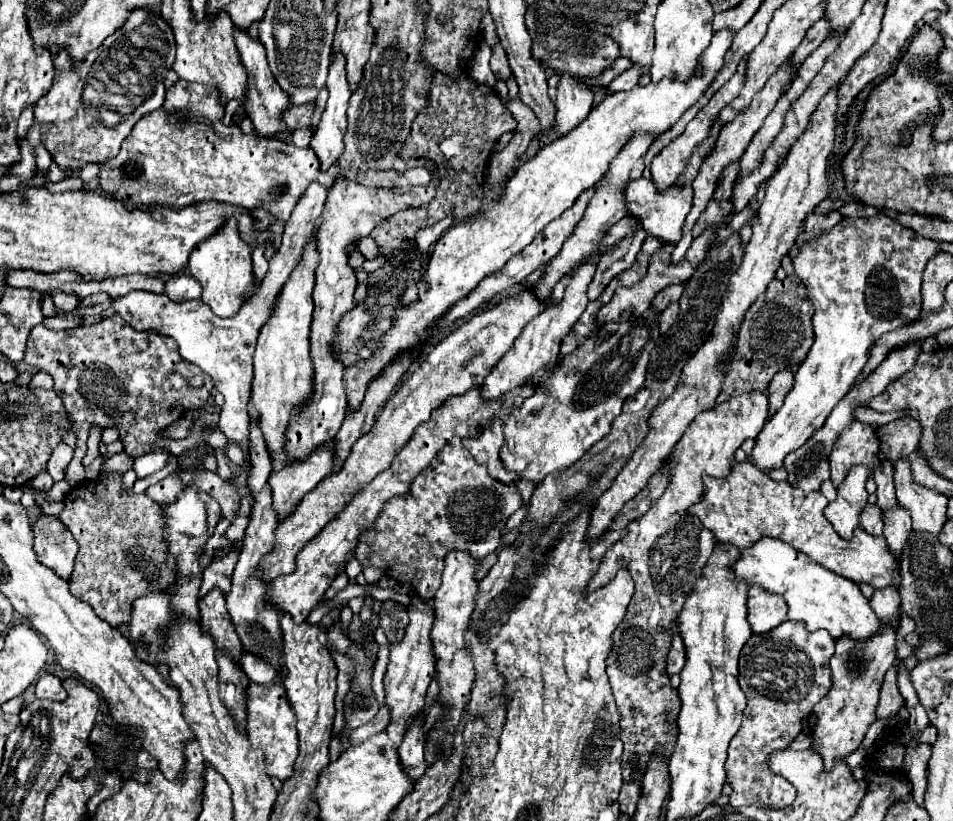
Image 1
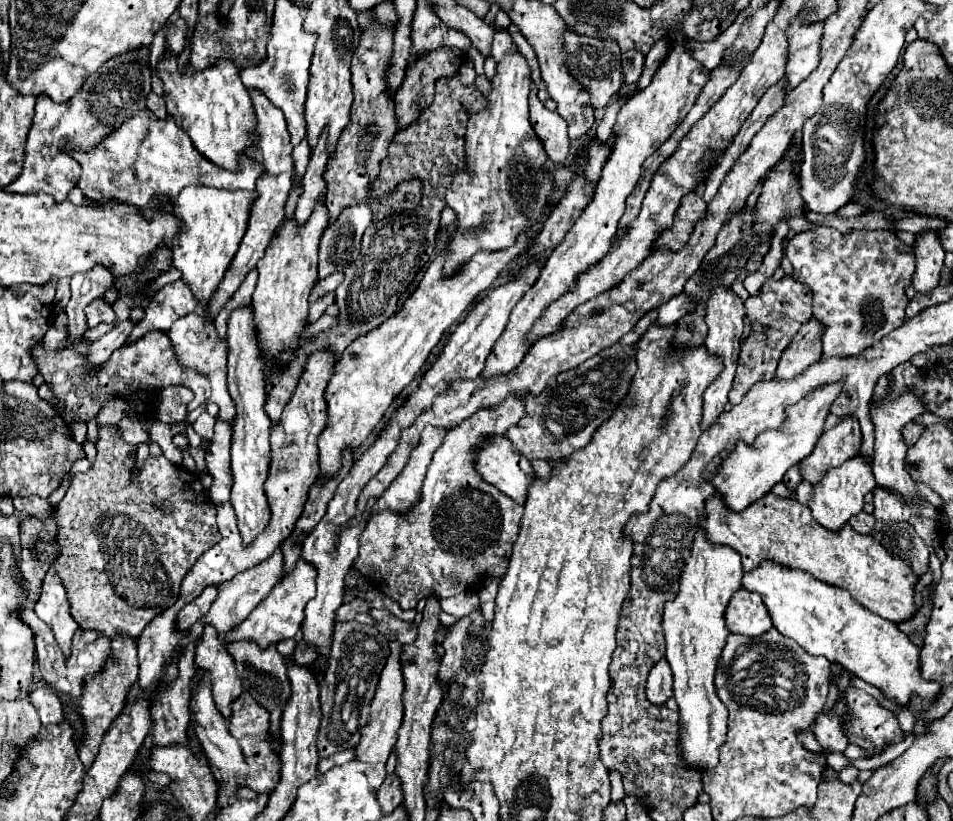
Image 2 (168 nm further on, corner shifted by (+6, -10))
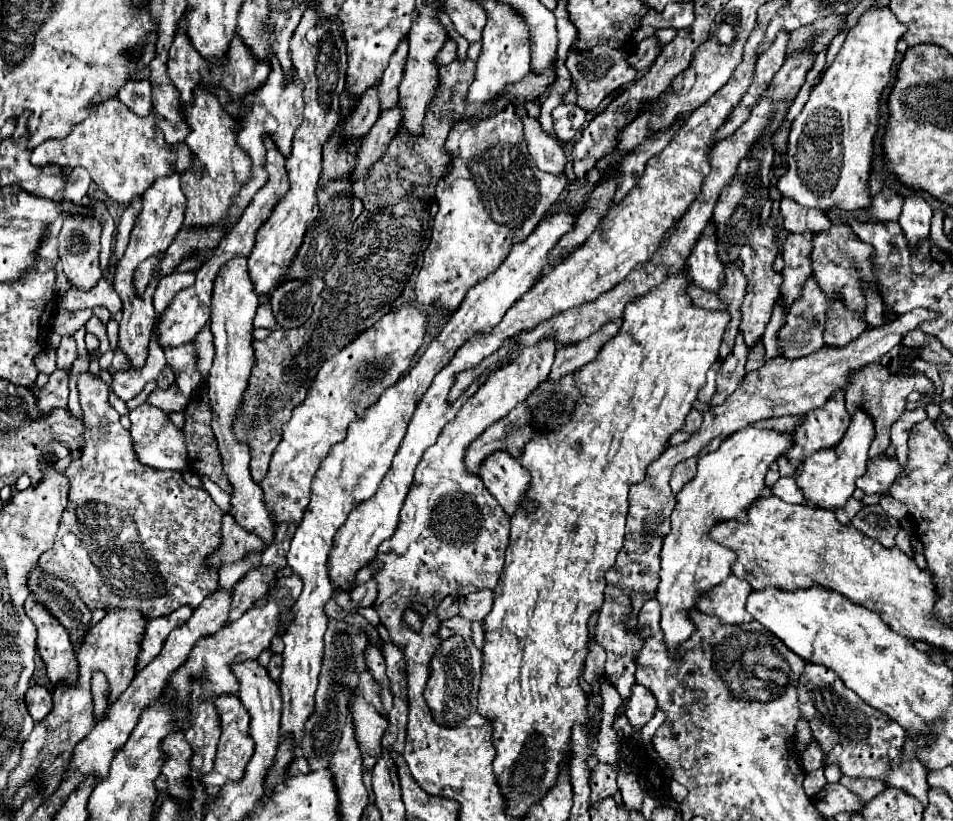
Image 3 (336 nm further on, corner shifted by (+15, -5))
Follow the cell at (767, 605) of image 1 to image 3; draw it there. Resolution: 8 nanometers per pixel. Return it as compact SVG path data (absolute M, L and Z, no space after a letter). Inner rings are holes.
M731 575L723 583L719 583L715 589L709 589L699 599L697 607L705 615L715 615L721 619L721 623L727 625L741 625L753 621L753 617L747 613L745 603L753 587L747 581L741 581L739 577Z

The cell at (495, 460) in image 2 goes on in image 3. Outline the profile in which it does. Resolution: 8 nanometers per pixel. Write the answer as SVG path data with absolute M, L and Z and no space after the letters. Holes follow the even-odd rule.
M495 451L479 465L479 477L499 501L505 513L513 515L525 499L529 487L529 473L507 451Z

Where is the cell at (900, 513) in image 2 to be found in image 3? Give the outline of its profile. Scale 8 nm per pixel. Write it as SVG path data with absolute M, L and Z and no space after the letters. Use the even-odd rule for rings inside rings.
M881 457L877 461L869 461L867 473L857 479L857 487L863 489L865 495L883 495L897 479L897 473L899 473L899 463L895 459Z

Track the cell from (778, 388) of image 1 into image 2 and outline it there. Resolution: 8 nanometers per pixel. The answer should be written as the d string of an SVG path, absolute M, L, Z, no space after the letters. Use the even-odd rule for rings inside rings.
M814 316L810 322L806 322L806 326L802 326L802 330L798 330L778 362L778 378L796 378L802 370L822 358L822 330L822 322L818 322Z

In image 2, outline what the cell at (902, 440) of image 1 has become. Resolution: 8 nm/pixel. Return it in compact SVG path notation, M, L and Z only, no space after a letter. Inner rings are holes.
M910 422L910 424L906 424L904 430L901 431L902 436L904 436L904 442L906 442L908 446L912 446L912 444L920 438L922 430L924 430L924 424L918 424L918 422Z

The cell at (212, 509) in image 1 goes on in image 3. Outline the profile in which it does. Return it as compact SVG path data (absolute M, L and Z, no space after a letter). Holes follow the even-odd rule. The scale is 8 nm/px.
M83 373L77 387L85 417L85 445L81 457L71 461L65 469L69 503L61 515L55 545L39 557L39 567L43 573L77 589L81 601L91 611L135 609L145 619L155 619L181 605L197 607L205 599L205 593L213 593L213 587L217 587L217 569L205 569L203 559L219 545L221 509L207 491L187 485L179 471L153 469L137 459L133 439L129 431L121 427L119 413L109 405L109 387L101 379Z

